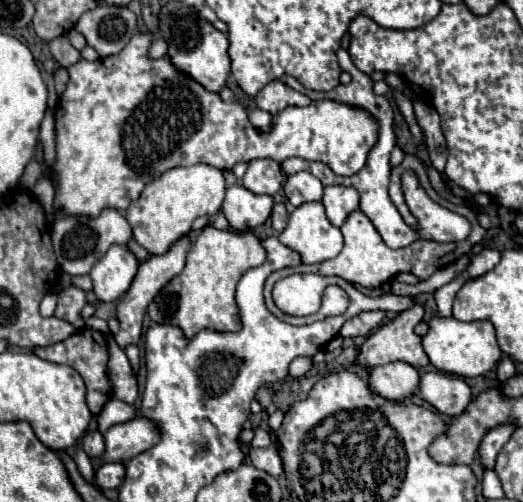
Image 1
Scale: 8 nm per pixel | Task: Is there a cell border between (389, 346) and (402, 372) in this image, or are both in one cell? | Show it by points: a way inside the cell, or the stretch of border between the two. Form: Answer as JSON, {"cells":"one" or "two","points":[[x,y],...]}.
{"cells":"two","points":[[369,372],[374,367],[388,365],[388,363],[393,363],[394,361],[412,364],[412,367],[419,370]]}

